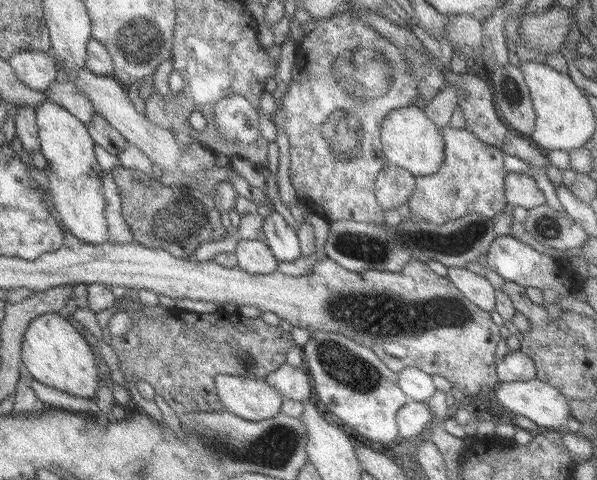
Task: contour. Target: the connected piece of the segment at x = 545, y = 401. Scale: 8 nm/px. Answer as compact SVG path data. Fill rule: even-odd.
M539 380L498 382L492 389L496 404L508 409L515 415L528 418L538 426L538 429L562 431L567 419L570 419L569 405L567 400L555 388Z

